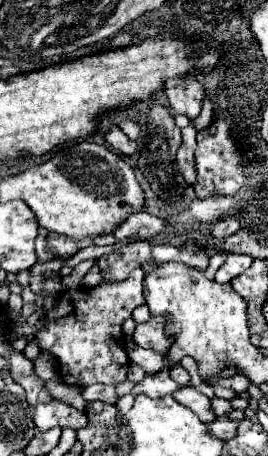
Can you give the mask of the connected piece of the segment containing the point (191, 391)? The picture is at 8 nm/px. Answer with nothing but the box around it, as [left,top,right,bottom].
[171,386,215,422]

